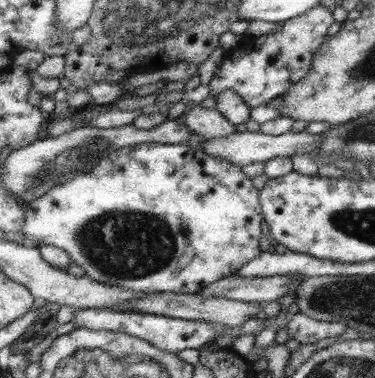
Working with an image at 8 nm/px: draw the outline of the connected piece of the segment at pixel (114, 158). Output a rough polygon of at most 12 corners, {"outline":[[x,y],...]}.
{"outline":[[141,142],[23,205],[20,244],[195,293],[260,253],[258,189]]}

